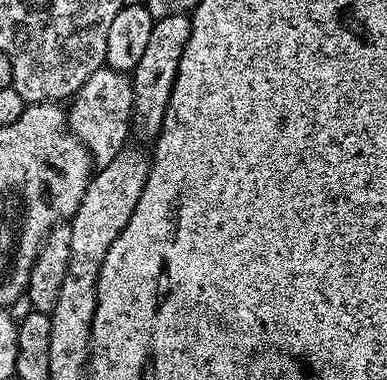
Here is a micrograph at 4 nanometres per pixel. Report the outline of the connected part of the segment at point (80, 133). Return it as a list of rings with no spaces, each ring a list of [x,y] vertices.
[[[103,65],[80,85],[80,89],[69,100],[66,111],[66,123],[70,132],[90,150],[90,157],[95,168],[116,161],[116,157],[128,145],[126,138],[131,138],[132,128],[132,85],[130,75]]]

